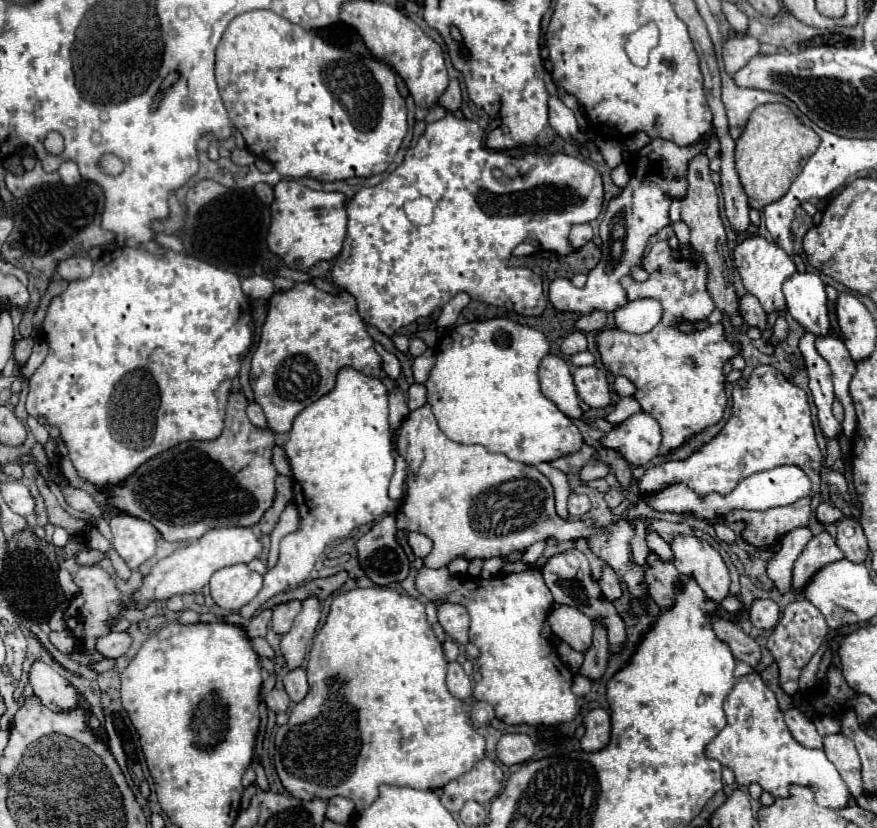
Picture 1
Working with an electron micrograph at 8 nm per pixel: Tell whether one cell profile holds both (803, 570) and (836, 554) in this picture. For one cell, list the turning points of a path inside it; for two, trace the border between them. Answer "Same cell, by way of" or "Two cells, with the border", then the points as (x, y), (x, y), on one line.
Same cell, by way of (800, 562)

